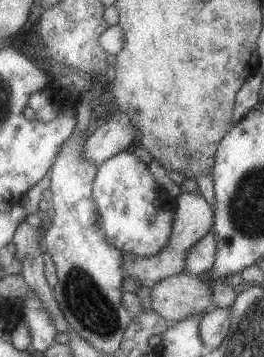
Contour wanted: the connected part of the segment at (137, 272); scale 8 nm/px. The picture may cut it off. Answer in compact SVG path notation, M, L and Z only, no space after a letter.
M197 192L180 193L175 200L174 224L167 247L157 255L149 257L135 257L134 255L122 254L122 274L124 277L131 276L140 282L157 283L167 276L184 272L184 259L187 250L194 246L205 234L212 230L212 211L207 200Z

